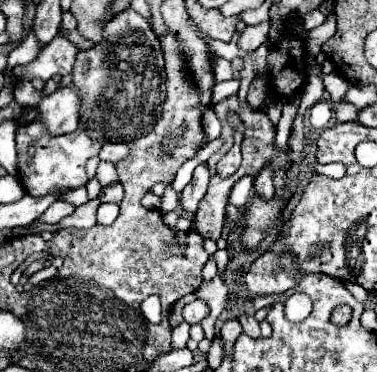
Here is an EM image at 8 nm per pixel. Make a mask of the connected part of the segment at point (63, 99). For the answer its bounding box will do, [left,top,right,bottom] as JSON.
[37,85,81,135]

